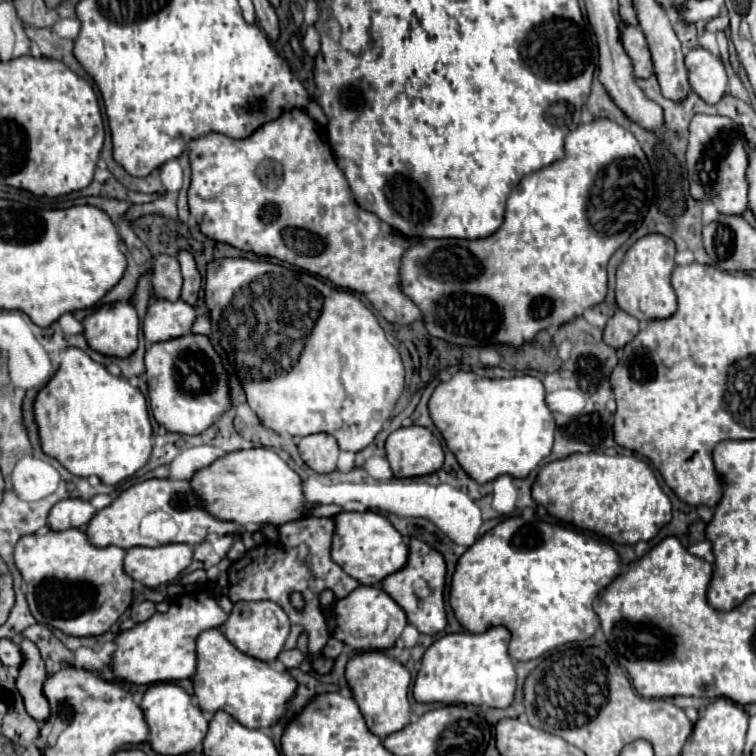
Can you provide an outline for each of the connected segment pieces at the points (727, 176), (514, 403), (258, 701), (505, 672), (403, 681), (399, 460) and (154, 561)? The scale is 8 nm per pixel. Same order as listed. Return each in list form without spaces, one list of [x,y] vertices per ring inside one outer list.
[[[696,114],[690,122],[690,144],[686,152],[688,162],[688,182],[690,194],[696,200],[712,200],[722,214],[742,214],[748,208],[746,200],[746,168],[748,156],[744,152],[742,130],[726,116]]]
[[[456,372],[448,382],[440,382],[436,386],[428,408],[436,428],[446,440],[446,446],[456,456],[466,474],[478,484],[492,482],[502,474],[508,474],[512,478],[526,478],[552,452],[556,422],[544,400],[544,386],[536,376],[522,374],[492,380],[480,378],[474,372]]]
[[[206,630],[196,640],[198,668],[192,678],[198,706],[210,714],[226,710],[246,728],[270,728],[278,724],[288,710],[290,700],[296,696],[298,682],[290,672],[278,672],[270,664],[242,654],[232,646],[220,630]]]
[[[504,626],[490,628],[482,634],[458,632],[438,638],[422,658],[412,690],[414,698],[418,702],[508,708],[516,696],[516,670],[508,654],[508,644],[510,632]]]
[[[362,652],[356,654],[346,666],[346,680],[352,688],[354,700],[358,702],[370,732],[380,736],[382,740],[392,732],[402,730],[410,724],[410,702],[408,702],[408,688],[410,688],[410,672],[408,668],[390,658],[384,652]]]
[[[424,426],[394,430],[386,440],[386,458],[394,478],[414,478],[442,468],[444,452],[440,440]]]
[[[164,544],[156,548],[134,546],[126,552],[124,570],[132,580],[148,588],[174,582],[192,564],[194,550],[188,544]]]

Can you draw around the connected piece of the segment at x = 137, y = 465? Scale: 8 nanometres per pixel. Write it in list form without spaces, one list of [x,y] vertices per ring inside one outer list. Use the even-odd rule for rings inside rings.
[[[74,348],[72,358],[60,362],[58,372],[52,380],[38,392],[34,402],[36,422],[40,428],[42,450],[56,458],[66,470],[76,476],[92,476],[96,474],[104,484],[118,484],[130,476],[134,476],[152,454],[152,424],[148,416],[148,406],[144,394],[134,388],[126,378],[112,376],[102,364],[94,362],[88,354]]]

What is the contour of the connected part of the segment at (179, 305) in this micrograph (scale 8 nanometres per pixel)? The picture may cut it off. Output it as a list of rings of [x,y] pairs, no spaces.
[[[156,300],[146,312],[142,332],[148,342],[166,342],[188,334],[192,330],[194,320],[196,308],[188,302]]]

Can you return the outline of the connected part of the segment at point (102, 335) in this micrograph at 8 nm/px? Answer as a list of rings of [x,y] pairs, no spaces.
[[[130,302],[104,304],[84,318],[84,336],[92,350],[128,358],[138,348],[140,318]]]

